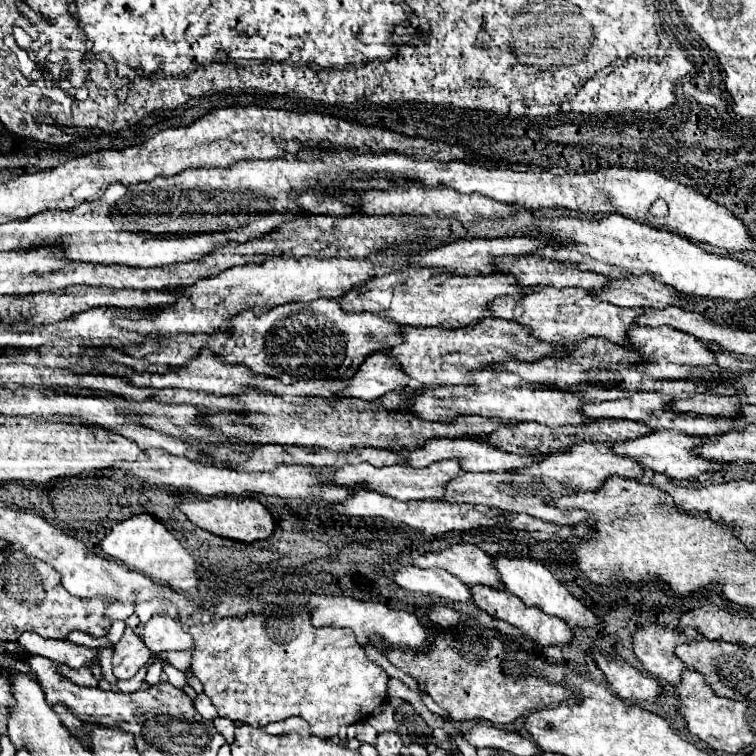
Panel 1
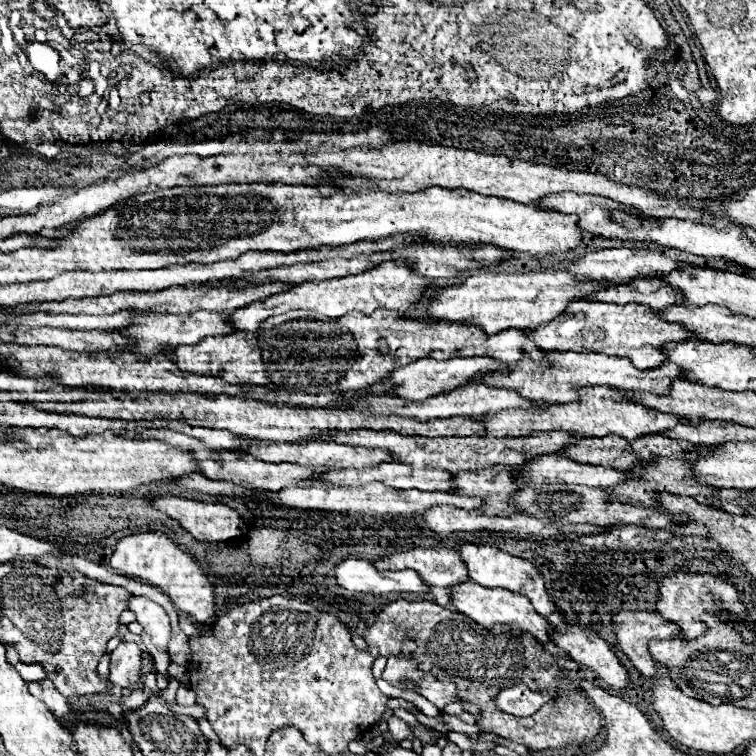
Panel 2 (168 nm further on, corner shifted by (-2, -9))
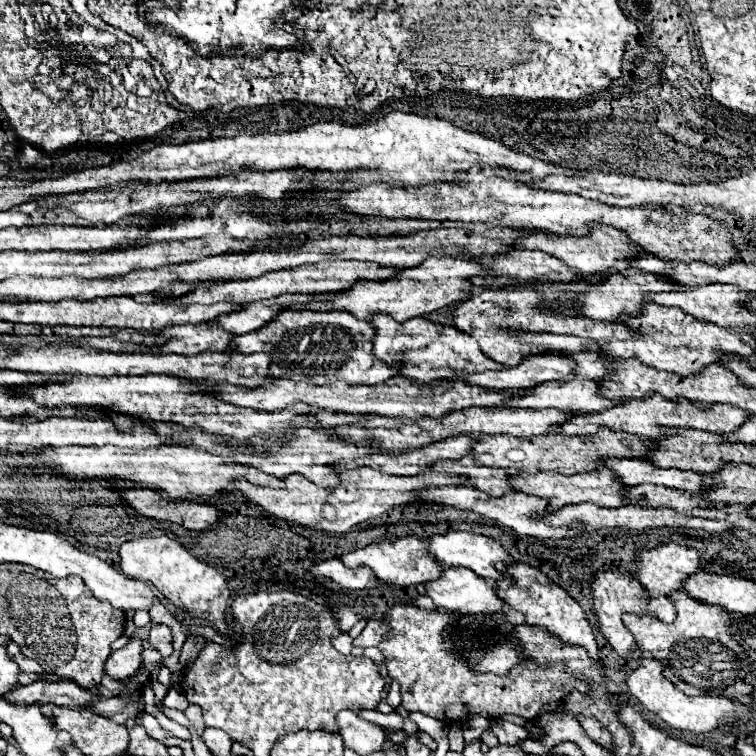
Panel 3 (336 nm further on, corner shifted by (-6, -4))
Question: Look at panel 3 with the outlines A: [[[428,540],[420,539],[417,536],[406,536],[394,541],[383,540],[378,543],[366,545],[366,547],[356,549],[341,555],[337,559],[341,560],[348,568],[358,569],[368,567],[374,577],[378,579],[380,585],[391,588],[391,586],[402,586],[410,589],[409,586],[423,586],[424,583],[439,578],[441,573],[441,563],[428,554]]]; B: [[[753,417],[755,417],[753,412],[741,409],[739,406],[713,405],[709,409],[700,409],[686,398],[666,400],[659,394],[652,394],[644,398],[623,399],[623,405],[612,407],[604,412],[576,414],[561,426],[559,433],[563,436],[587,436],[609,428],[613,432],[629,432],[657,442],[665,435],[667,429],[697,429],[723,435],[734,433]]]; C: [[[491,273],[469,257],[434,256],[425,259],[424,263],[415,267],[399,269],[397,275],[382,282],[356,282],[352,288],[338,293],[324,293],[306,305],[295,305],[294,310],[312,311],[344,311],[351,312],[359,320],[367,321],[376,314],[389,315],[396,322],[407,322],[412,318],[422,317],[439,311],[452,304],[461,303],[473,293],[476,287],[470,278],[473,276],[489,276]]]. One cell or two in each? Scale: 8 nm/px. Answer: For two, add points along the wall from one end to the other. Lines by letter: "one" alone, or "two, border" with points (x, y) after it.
A: one
B: one
C: one

